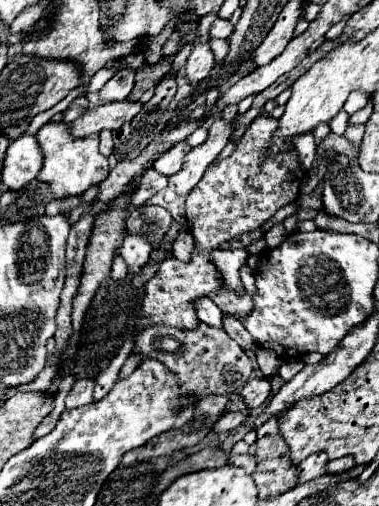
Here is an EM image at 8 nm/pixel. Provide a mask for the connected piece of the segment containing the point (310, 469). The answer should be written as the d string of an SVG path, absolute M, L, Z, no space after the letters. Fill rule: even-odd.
M312 453L310 457L306 457L302 463L296 465L296 477L298 477L298 483L308 483L312 479L318 479L322 475L328 475L328 457L326 453Z

